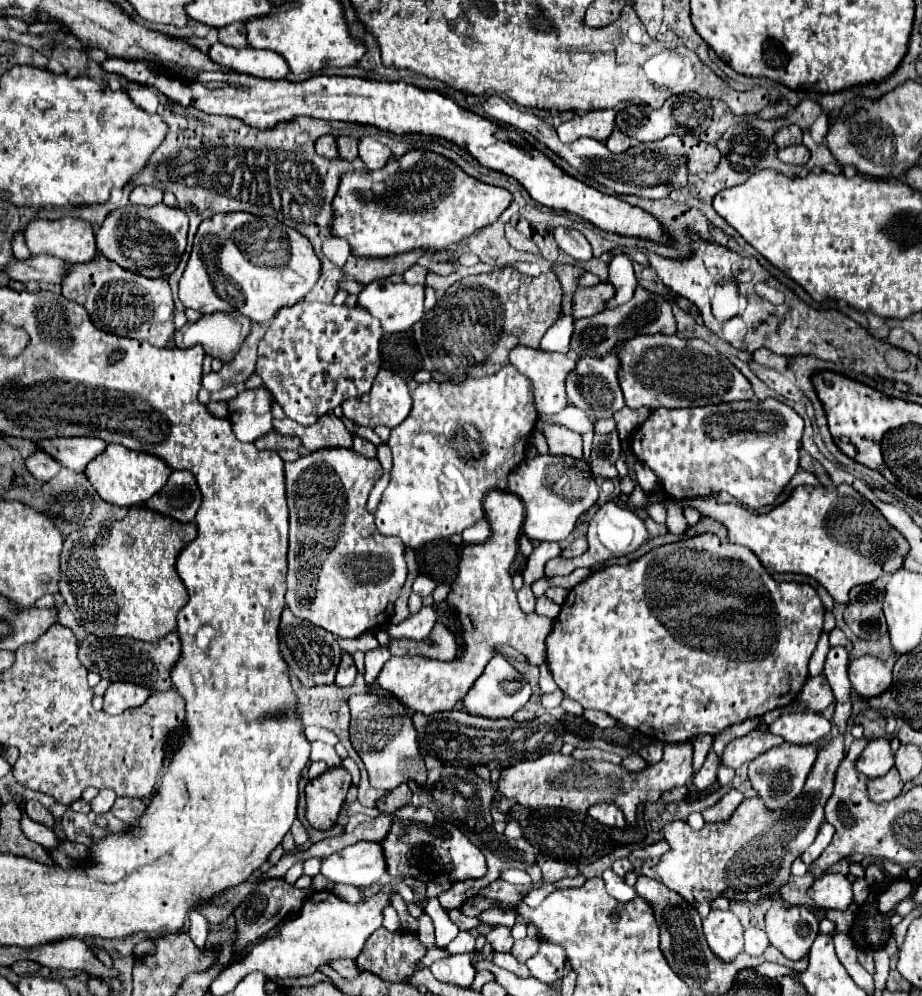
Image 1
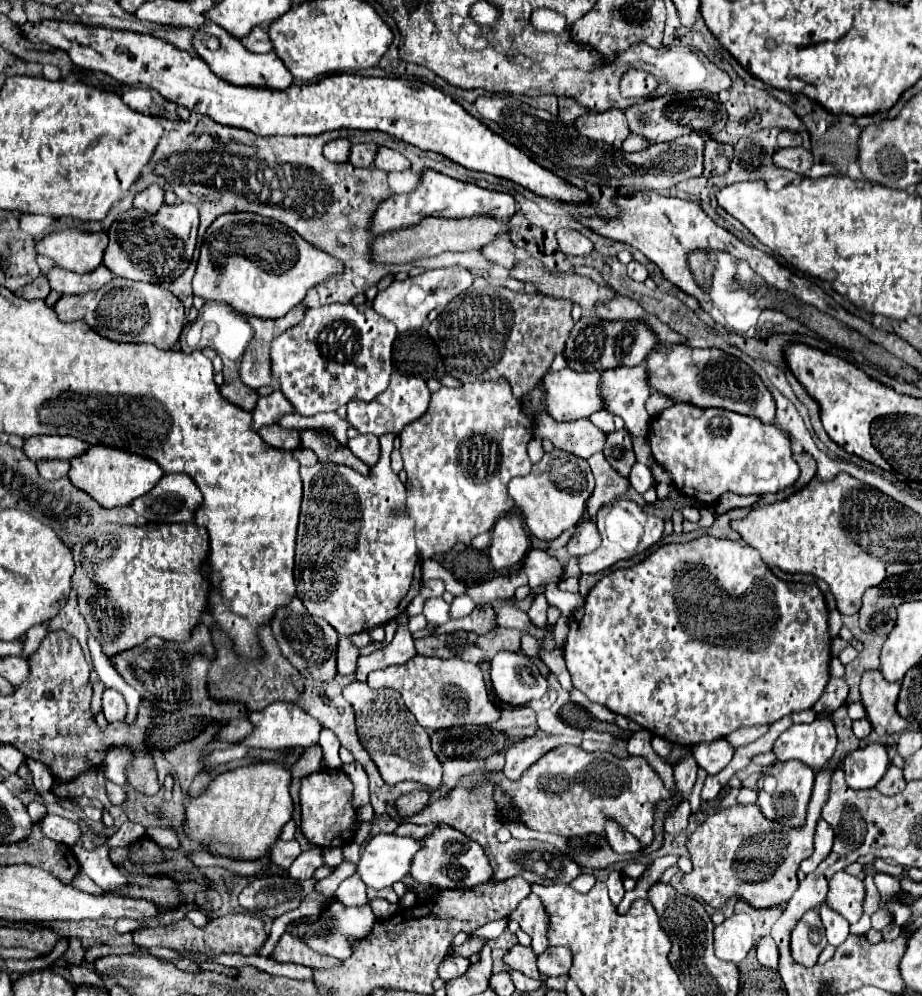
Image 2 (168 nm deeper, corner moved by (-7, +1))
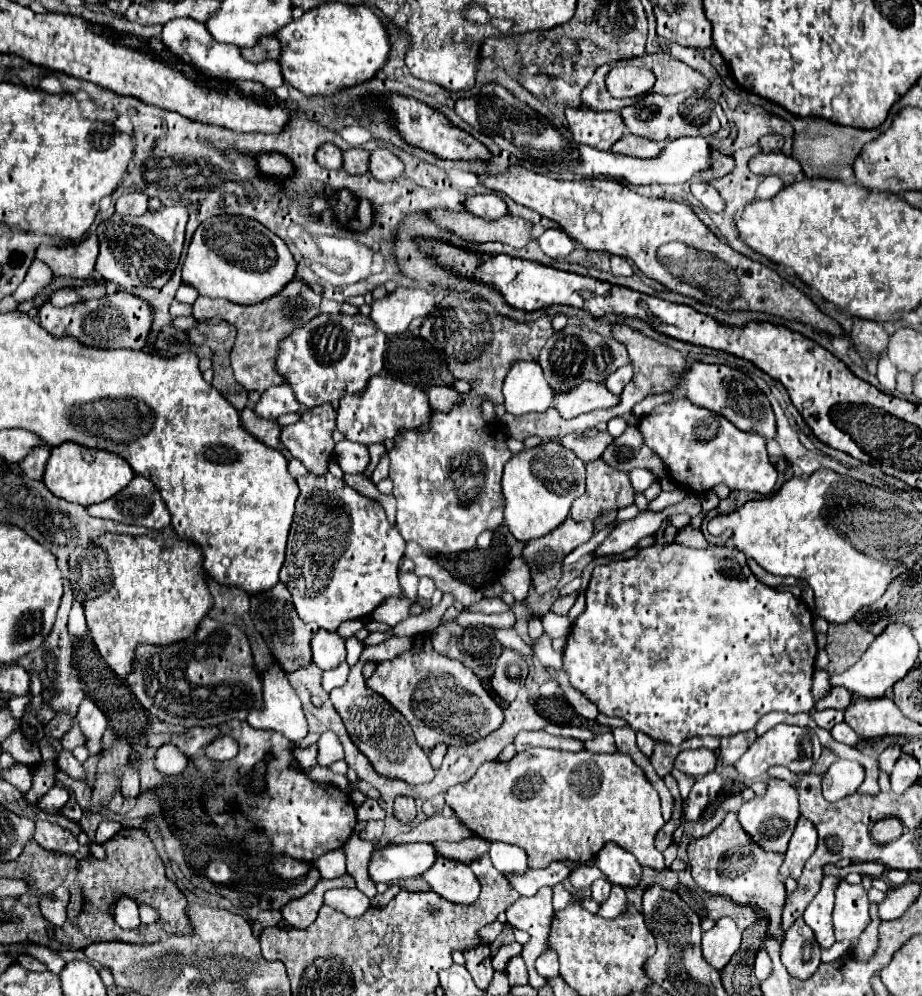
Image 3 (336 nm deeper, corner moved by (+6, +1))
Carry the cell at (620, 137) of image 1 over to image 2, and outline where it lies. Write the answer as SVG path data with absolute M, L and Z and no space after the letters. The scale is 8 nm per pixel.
M630 134L624 142L622 142L622 150L624 152L638 152L638 150L644 150L650 142L646 138L640 138L636 134Z

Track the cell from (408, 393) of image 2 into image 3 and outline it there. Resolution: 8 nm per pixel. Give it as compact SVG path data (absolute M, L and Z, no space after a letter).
M385 374L373 376L363 392L343 398L337 412L339 412L337 430L347 440L359 442L363 446L383 444L385 440L393 440L403 430L427 432L431 422L431 406L429 406L427 394L411 384L399 382Z

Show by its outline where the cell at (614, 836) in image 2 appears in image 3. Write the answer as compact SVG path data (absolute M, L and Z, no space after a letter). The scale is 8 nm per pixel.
M615 844L603 846L603 850L595 856L595 866L607 876L611 884L635 888L641 880L641 866L635 856Z

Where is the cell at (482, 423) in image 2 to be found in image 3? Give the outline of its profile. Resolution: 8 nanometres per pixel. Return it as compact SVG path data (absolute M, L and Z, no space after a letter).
M463 394L463 402L451 412L433 412L431 430L427 434L399 434L395 438L397 448L389 452L391 468L389 478L393 482L393 496L397 500L397 530L405 540L417 542L427 552L455 554L475 548L477 536L483 530L495 530L503 522L505 498L501 492L503 466L511 458L511 450L505 444L503 426L487 424L481 418L479 404L483 398Z

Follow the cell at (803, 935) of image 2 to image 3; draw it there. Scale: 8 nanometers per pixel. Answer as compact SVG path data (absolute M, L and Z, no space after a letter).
M799 916L785 932L781 946L781 962L793 978L811 978L821 964L821 948L815 942L813 930Z

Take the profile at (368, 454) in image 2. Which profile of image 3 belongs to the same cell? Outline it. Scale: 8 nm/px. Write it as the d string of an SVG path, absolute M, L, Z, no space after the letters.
M341 440L335 446L335 460L345 474L363 474L369 466L369 450L367 446Z

